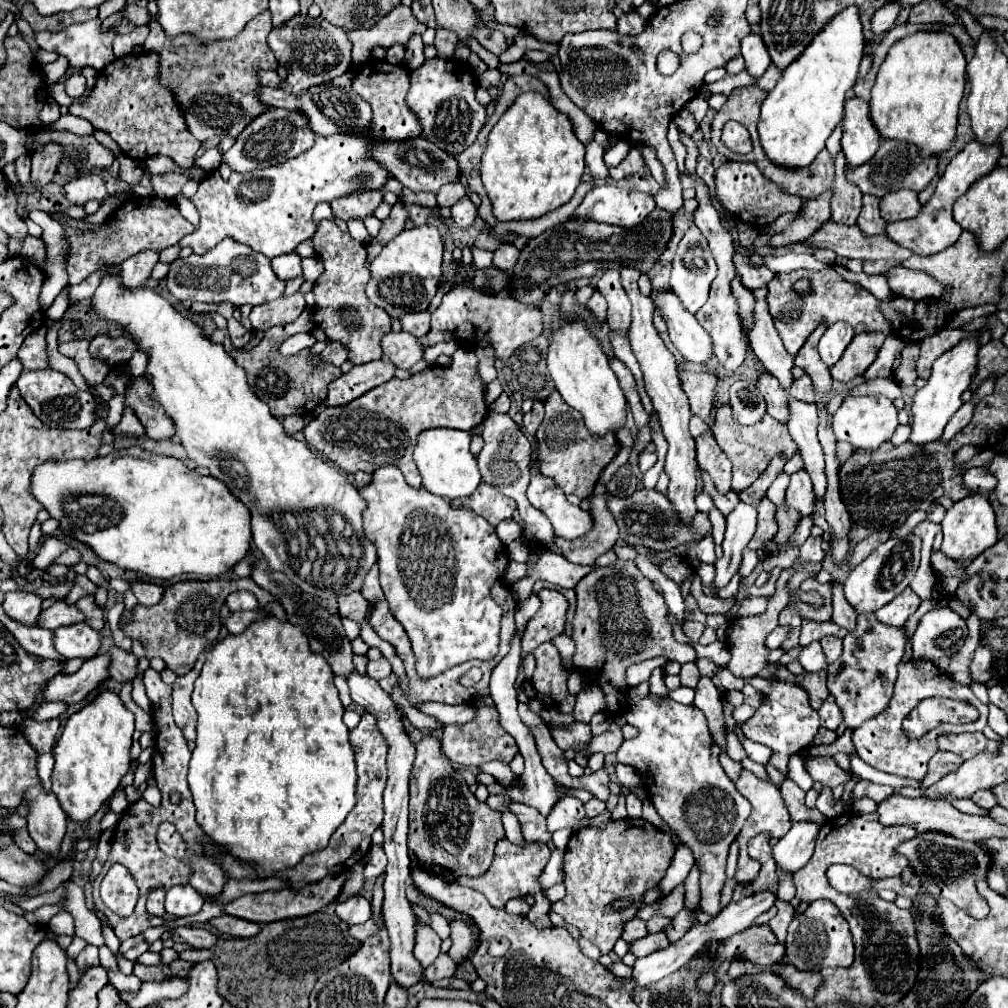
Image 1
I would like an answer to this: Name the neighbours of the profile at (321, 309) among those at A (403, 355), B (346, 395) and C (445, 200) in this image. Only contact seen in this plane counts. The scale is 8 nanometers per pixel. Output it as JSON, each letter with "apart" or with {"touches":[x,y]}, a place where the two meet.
{"A":{"touches":[380,343]},"B":{"touches":[369,361]},"C":"apart"}

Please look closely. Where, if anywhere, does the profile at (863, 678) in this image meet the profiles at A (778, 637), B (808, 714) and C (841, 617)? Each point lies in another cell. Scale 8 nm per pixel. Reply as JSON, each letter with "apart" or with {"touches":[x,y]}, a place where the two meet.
{"A":"apart","B":"apart","C":{"touches":[855,623]}}

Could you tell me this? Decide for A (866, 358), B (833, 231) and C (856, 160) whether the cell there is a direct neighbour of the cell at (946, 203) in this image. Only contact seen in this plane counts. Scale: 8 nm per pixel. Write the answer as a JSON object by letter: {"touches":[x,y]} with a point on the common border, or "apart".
{"A":"apart","B":{"touches":[898,244]},"C":"apart"}

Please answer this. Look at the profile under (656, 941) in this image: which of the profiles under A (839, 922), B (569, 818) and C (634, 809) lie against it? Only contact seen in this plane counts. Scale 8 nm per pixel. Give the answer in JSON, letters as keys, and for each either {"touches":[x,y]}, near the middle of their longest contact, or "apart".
{"A":"apart","B":"apart","C":"apart"}

